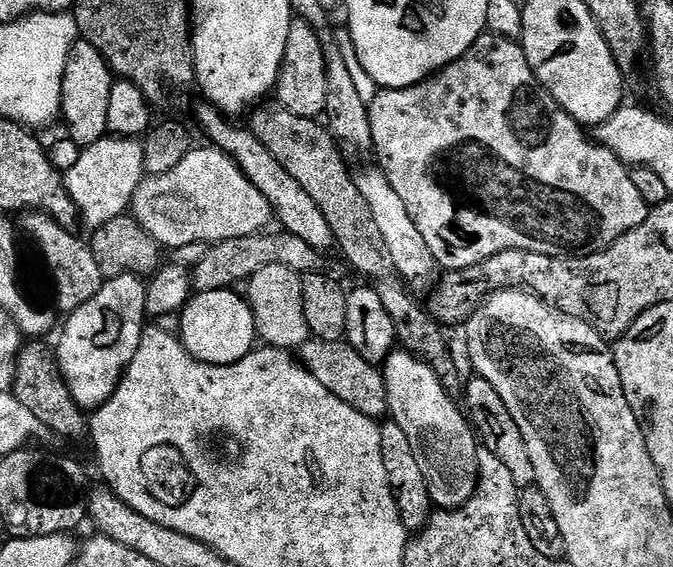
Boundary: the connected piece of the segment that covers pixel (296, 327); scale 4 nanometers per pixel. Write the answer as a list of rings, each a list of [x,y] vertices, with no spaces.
[[[265,266],[247,280],[246,288],[246,299],[256,323],[256,335],[267,347],[299,350],[310,339],[304,313],[301,273],[286,270],[286,266]]]

